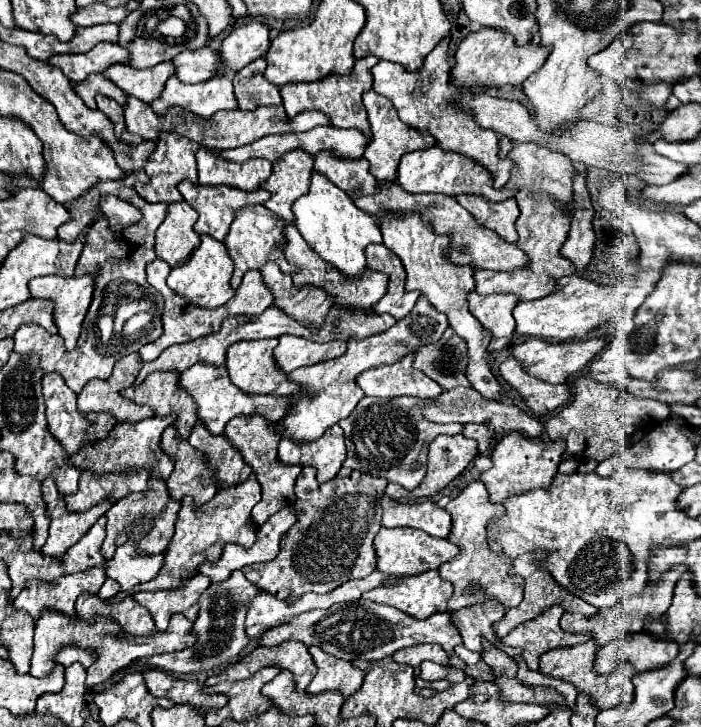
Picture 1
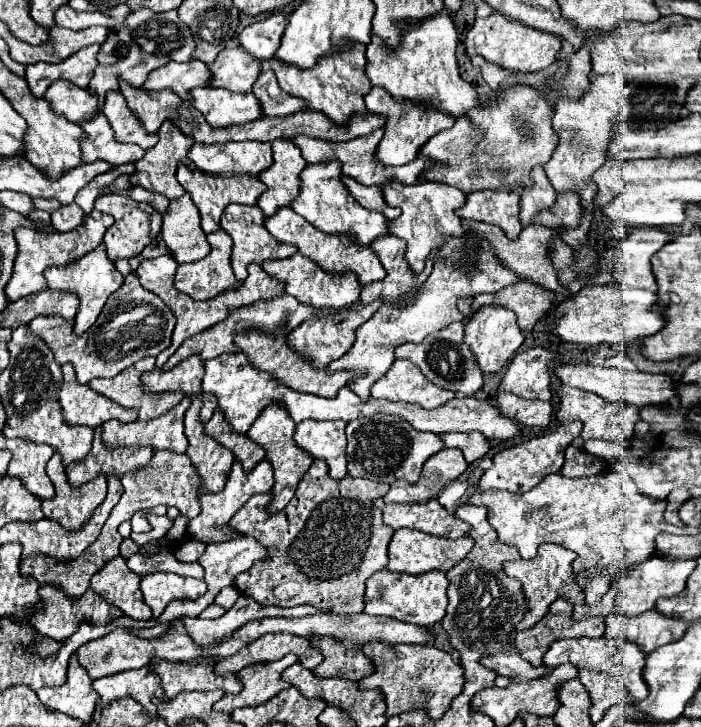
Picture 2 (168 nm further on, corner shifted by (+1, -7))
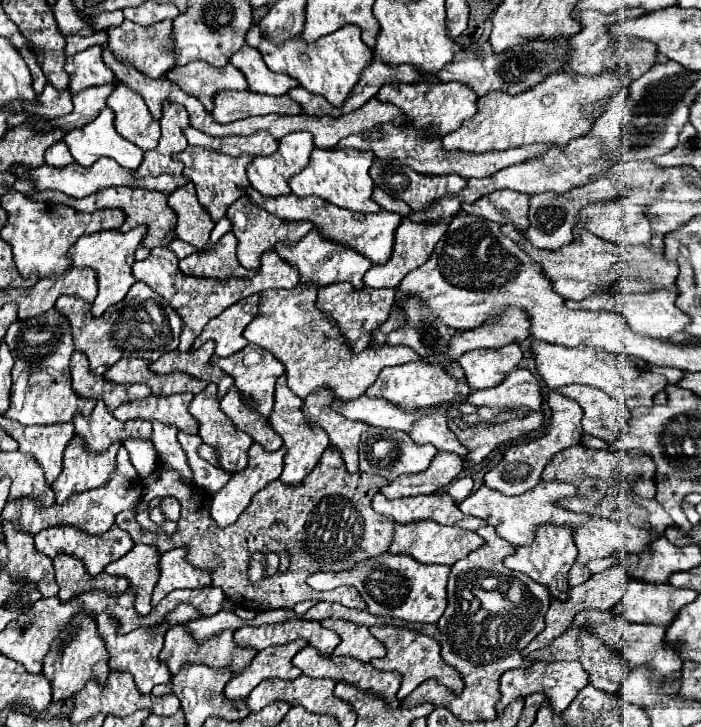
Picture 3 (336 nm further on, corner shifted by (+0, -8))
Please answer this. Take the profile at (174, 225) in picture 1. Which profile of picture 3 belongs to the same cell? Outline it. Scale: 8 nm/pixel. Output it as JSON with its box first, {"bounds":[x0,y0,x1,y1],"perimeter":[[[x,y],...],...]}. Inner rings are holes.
{"bounds":[168,182,214,250],"perimeter":[[[186,182],[176,192],[168,196],[168,204],[178,214],[176,234],[180,240],[194,244],[198,250],[204,250],[210,232],[214,228],[214,220],[204,212],[202,204],[196,198],[196,190],[192,182]]]}

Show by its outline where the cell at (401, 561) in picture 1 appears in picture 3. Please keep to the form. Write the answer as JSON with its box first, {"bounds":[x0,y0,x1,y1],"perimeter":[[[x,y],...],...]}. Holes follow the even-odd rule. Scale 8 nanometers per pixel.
{"bounds":[390,520,484,566],"perimeter":[[[434,520],[424,522],[412,522],[412,524],[394,524],[394,538],[390,544],[392,554],[406,552],[414,556],[422,564],[448,564],[452,566],[456,560],[466,558],[474,548],[480,548],[484,540],[470,530],[458,528],[458,526],[440,526]]]}

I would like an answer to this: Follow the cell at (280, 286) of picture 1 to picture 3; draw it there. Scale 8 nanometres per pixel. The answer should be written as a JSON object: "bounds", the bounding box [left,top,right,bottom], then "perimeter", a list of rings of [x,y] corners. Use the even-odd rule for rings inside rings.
{"bounds":[276,228,372,288],"perimeter":[[[312,228],[304,240],[296,242],[296,244],[278,244],[276,252],[288,260],[288,264],[296,266],[300,276],[302,276],[302,284],[314,284],[314,286],[326,286],[326,284],[338,284],[338,282],[350,282],[354,284],[354,288],[362,288],[364,282],[364,274],[370,270],[372,262],[366,260],[366,256],[362,256],[360,252],[354,252],[354,248],[348,248],[340,242],[332,242],[328,240],[318,228]]]}

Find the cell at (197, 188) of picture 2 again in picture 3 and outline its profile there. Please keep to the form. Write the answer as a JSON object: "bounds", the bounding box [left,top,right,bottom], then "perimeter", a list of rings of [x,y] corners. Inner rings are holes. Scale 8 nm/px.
{"bounds":[178,146,252,222],"perimeter":[[[186,146],[186,150],[182,150],[178,154],[178,160],[184,162],[184,176],[196,184],[198,200],[210,212],[214,222],[218,222],[226,214],[226,208],[234,200],[242,198],[246,194],[246,188],[250,186],[250,182],[246,178],[246,166],[252,160],[252,156],[232,158],[232,156],[226,156],[220,152],[208,152],[208,148]]]}

